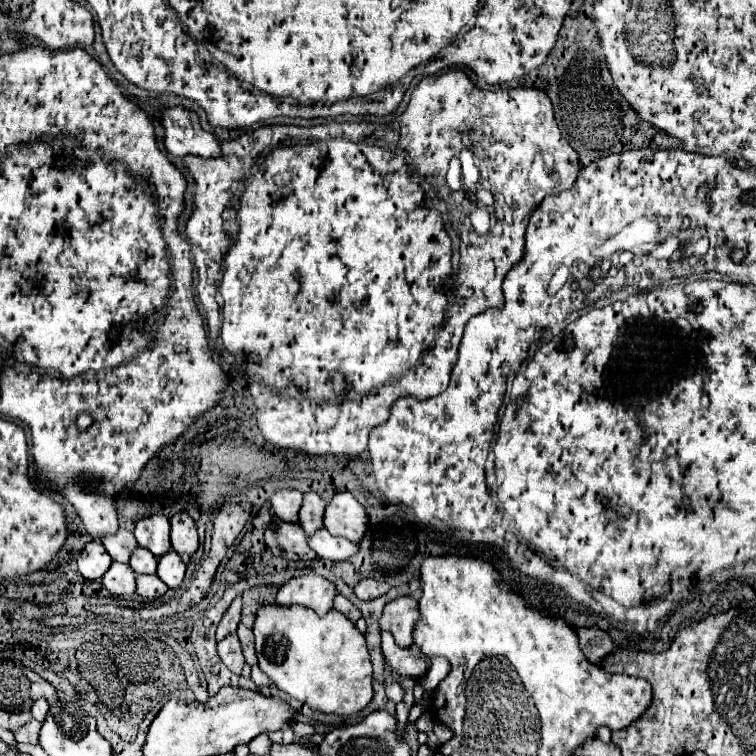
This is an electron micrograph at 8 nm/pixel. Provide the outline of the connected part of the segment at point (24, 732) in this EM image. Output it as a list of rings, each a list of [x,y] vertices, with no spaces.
[[[34,720],[26,726],[22,726],[18,732],[16,732],[16,742],[20,744],[38,744],[38,736],[40,736],[40,728],[42,728],[42,722]]]

